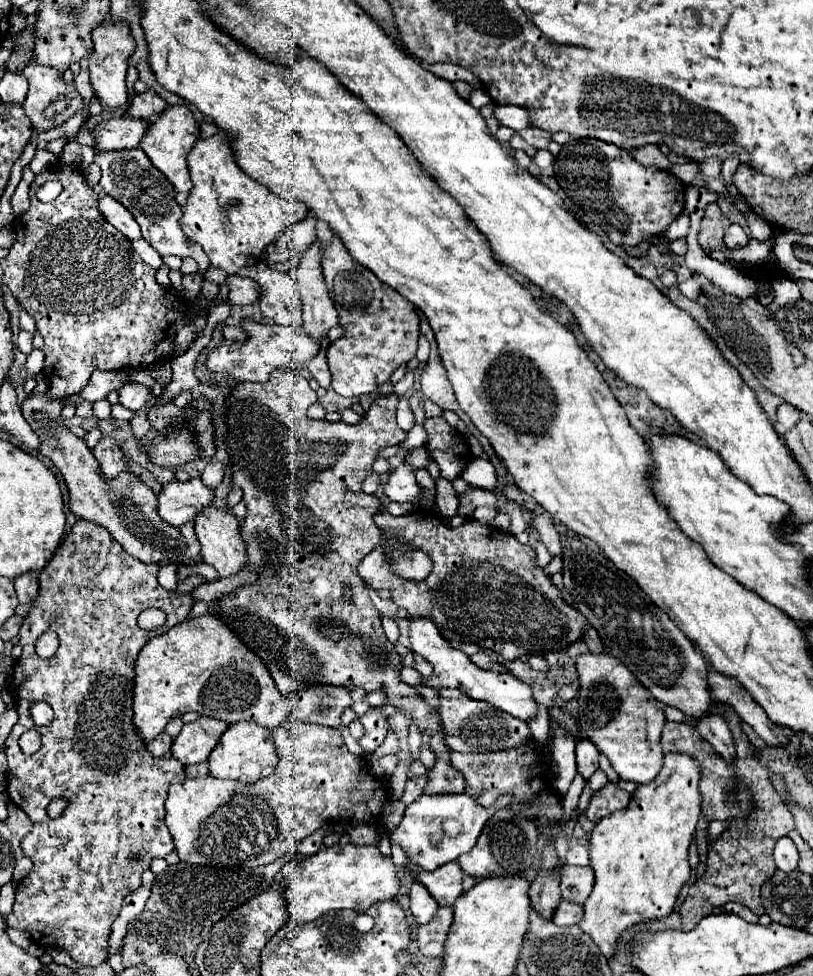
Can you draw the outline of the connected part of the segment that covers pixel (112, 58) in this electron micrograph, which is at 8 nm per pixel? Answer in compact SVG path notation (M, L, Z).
M104 20L100 26L92 30L92 42L94 48L88 56L90 60L90 84L94 92L98 94L102 106L106 110L124 106L128 100L128 90L126 90L126 72L128 72L128 58L132 56L136 42L130 36L130 28L126 22L116 22L116 20Z

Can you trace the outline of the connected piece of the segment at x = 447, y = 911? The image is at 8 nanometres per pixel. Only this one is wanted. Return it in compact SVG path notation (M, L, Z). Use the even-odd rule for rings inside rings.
M438 908L434 918L428 924L418 928L418 950L424 956L442 958L444 956L444 942L448 930L452 926L452 908Z

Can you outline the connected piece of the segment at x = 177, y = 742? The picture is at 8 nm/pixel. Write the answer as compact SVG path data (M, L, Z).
M200 716L196 722L184 724L182 732L174 738L172 756L178 758L184 766L208 760L210 752L214 750L226 728L226 722L208 716Z

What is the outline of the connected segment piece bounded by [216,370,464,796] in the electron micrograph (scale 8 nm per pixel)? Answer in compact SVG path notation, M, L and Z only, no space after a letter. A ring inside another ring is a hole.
M276 370L270 374L270 380L264 384L238 384L234 386L232 396L228 398L228 448L232 454L230 468L234 470L232 482L242 488L248 514L242 524L242 538L248 548L248 568L258 570L260 578L254 584L242 586L236 594L230 594L218 602L216 614L238 632L248 648L252 648L260 660L270 670L276 688L286 696L296 688L334 684L364 688L374 692L386 688L386 702L398 706L410 718L418 720L422 730L432 730L430 746L436 754L436 764L428 772L428 784L424 794L462 794L464 776L448 764L448 748L444 744L440 714L434 712L422 696L418 696L414 686L408 686L400 680L402 660L394 650L394 644L384 636L380 612L376 612L372 600L368 598L368 588L360 582L358 564L374 548L382 546L384 554L390 560L390 570L404 580L422 582L432 572L432 560L426 552L406 546L400 536L388 536L382 528L374 524L374 514L380 510L380 500L374 494L362 492L362 482L372 474L372 464L376 454L384 446L398 446L406 432L396 424L398 396L388 394L376 398L366 412L366 416L354 424L330 424L326 420L310 420L306 410L316 402L316 392L308 386L308 380L302 376L290 376L288 372ZM320 666L328 670L332 682L320 682Z

